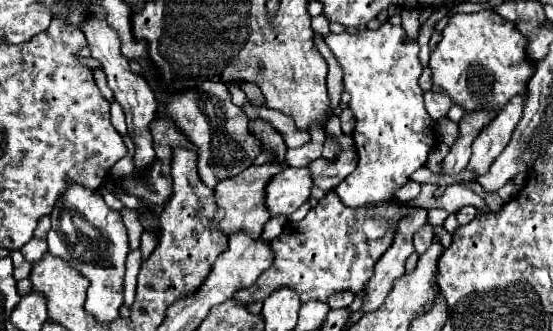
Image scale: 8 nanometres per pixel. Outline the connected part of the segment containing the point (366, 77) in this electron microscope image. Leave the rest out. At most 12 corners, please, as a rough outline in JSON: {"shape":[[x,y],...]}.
{"shape":[[401,26],[329,34],[359,164],[335,192],[391,200],[435,144]]}

